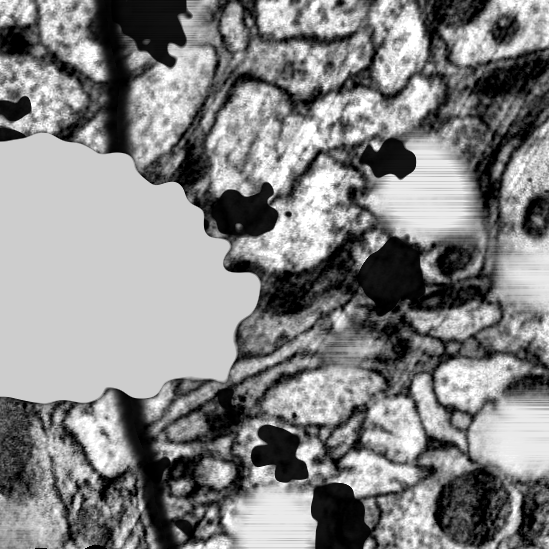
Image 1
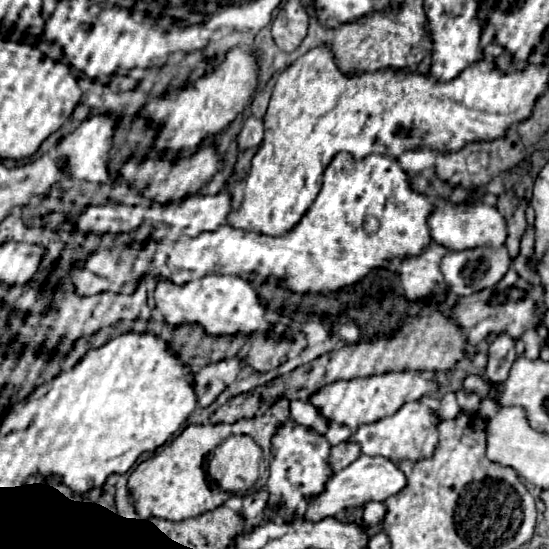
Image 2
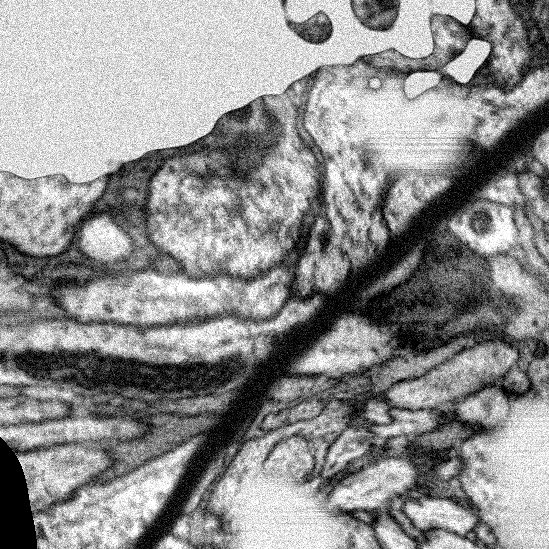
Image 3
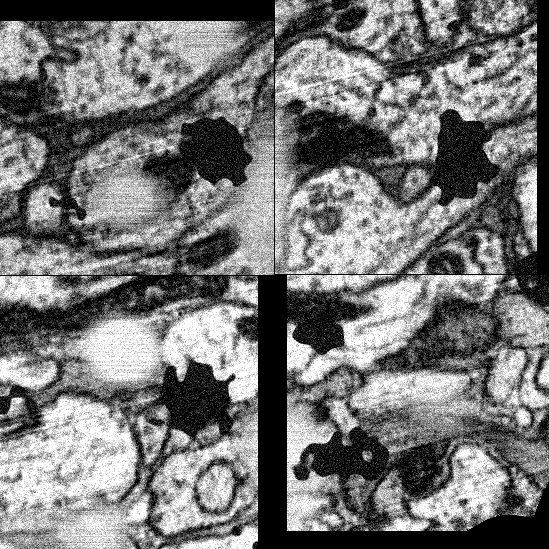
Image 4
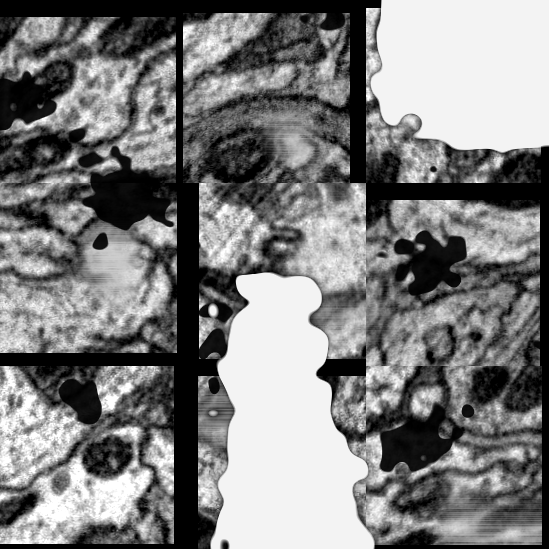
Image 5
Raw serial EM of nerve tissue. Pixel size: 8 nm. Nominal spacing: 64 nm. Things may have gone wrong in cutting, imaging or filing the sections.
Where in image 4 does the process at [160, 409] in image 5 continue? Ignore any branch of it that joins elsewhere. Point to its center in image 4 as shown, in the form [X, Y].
[491, 217]

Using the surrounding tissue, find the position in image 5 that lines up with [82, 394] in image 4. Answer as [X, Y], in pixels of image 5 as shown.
[110, 230]

